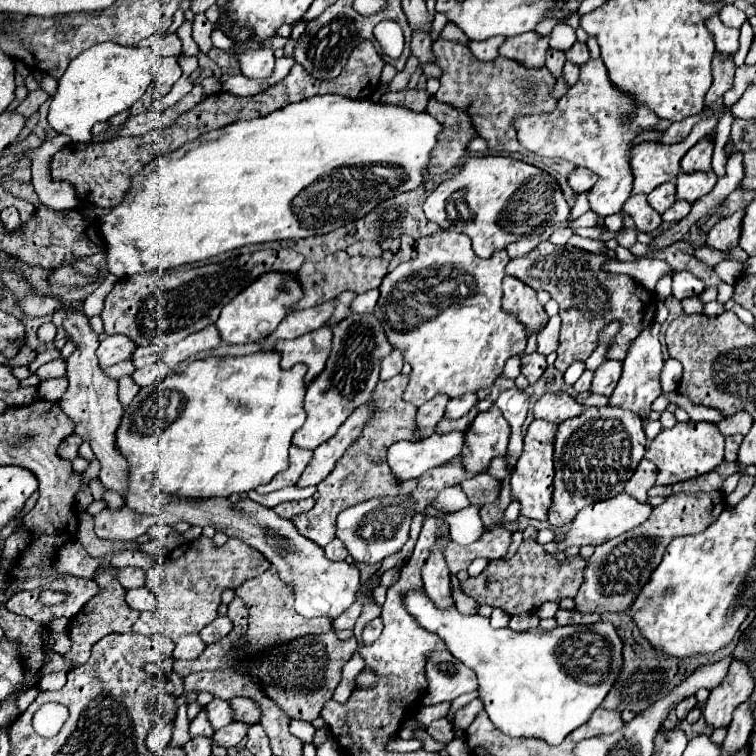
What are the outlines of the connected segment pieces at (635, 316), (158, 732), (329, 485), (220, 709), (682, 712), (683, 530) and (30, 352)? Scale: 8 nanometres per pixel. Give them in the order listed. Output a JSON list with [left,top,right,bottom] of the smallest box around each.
[[505,241,657,371],[147,721,173,751],[293,373,419,547],[207,699,233,729],[675,697,697,721],[575,493,717,613],[4,345,37,367]]

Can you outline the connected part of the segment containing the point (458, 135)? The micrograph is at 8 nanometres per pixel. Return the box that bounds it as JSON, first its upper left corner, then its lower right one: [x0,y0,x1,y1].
[427,97,477,175]

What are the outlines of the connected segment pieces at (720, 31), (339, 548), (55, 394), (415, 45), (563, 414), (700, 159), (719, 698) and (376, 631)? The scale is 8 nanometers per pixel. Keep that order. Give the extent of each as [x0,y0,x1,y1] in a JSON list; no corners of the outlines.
[[707,17,739,55],[325,537,349,561],[39,377,67,401],[411,29,435,63],[533,391,583,423],[681,139,713,171],[705,659,753,727],[363,617,383,645]]

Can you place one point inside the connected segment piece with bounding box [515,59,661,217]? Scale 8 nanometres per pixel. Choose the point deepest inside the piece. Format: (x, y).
(594, 124)

